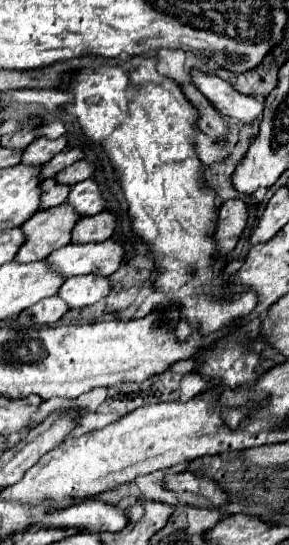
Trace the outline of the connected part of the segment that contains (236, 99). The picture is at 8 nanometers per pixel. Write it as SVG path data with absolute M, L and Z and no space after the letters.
M200 69L190 71L192 83L206 95L206 99L228 119L240 119L244 123L252 123L262 115L264 103L238 93L228 81L220 79L218 75L204 73Z

